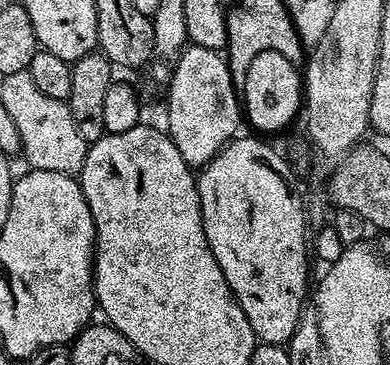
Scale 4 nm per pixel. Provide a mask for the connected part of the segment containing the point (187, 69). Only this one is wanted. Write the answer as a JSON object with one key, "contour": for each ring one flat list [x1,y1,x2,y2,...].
{"contour":[[190,44,179,60,175,60,168,81,170,97,166,100,166,124,176,150,180,150,180,158,190,165,191,169,201,170,204,165,216,158,216,154,225,144,239,135,238,116,240,120,240,97,230,76,230,65,222,52,213,52,204,46]]}

